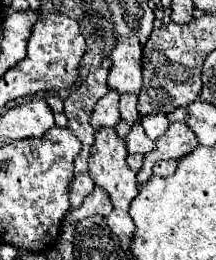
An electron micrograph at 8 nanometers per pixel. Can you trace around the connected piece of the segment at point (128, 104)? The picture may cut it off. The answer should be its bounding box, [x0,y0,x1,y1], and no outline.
[120,94,138,124]

